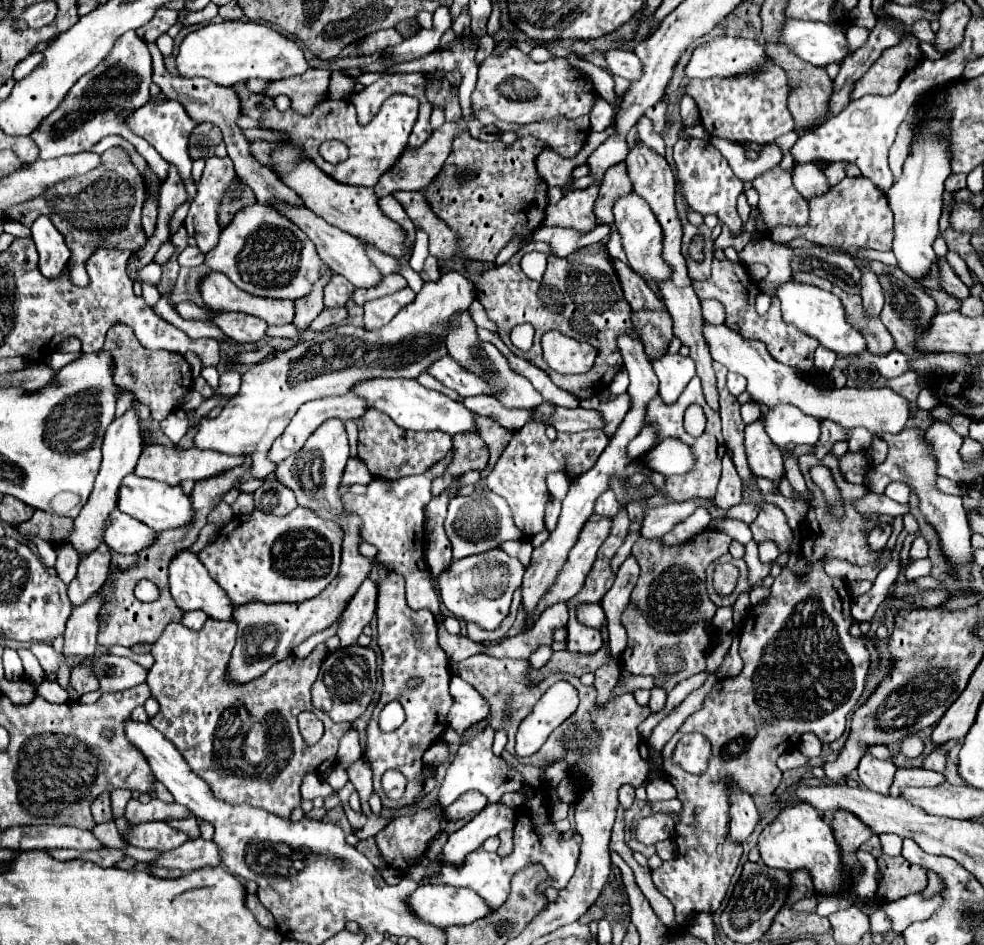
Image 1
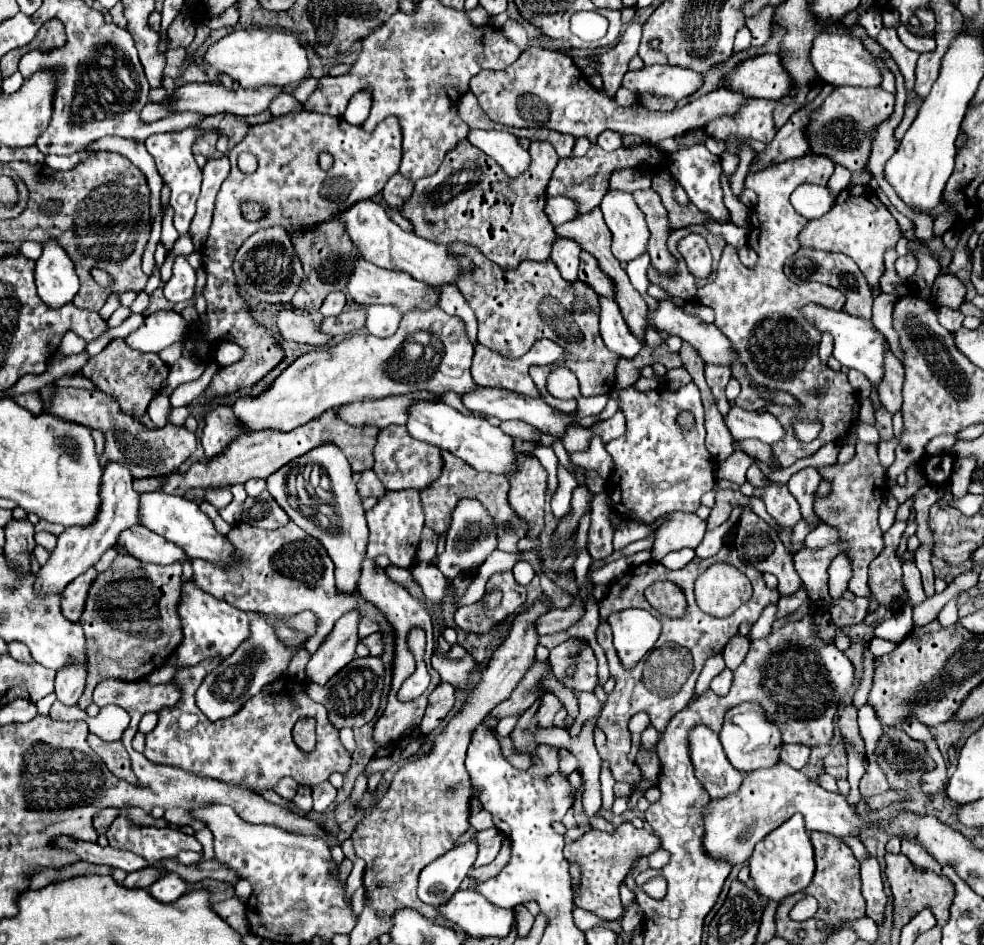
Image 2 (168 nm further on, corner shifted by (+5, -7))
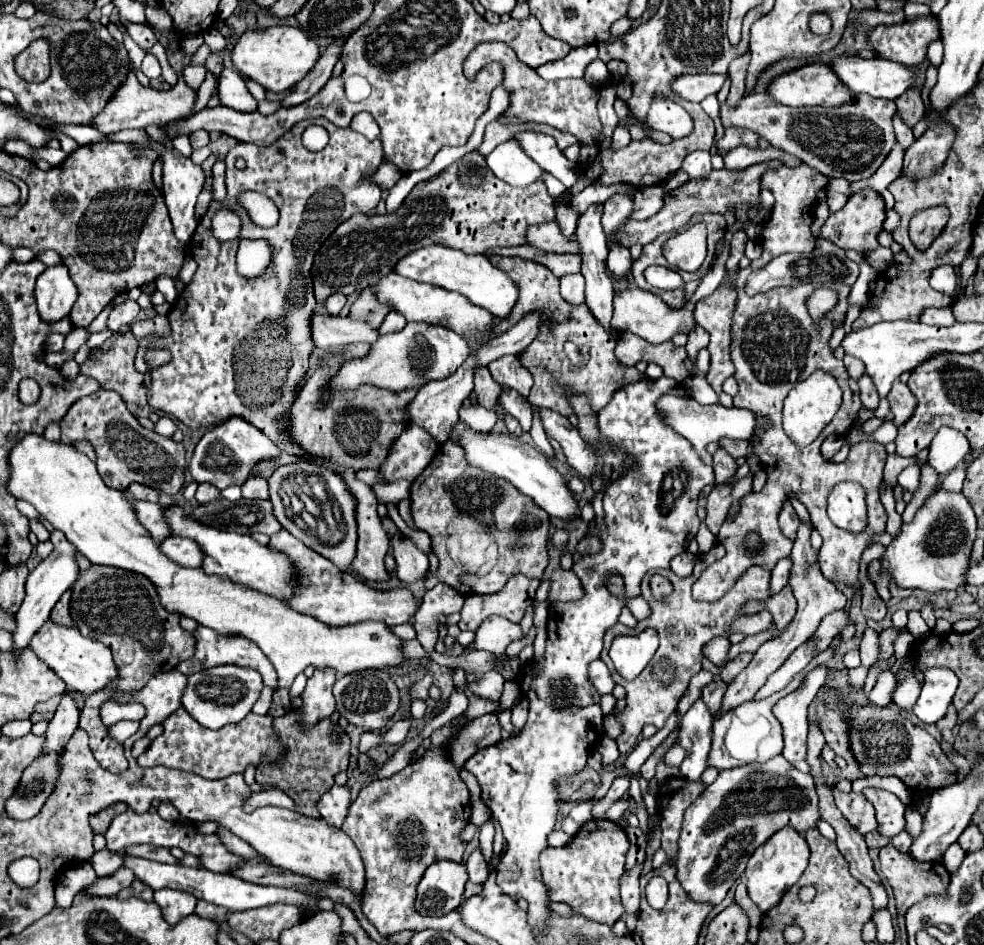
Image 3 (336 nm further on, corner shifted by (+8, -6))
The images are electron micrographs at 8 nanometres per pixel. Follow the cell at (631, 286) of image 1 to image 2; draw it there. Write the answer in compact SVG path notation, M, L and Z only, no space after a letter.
M582 252L580 254L578 278L582 282L588 282L600 296L614 298L614 284L610 284L608 276L598 268L598 262L594 260L594 256L590 256L590 252Z

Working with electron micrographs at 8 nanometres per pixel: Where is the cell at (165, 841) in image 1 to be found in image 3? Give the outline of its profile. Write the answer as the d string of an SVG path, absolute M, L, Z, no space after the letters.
M125 811L121 815L115 815L115 819L111 821L109 829L105 831L105 839L107 839L107 849L121 853L127 845L135 845L135 843L151 843L151 845L159 845L159 847L179 847L185 853L191 853L199 859L199 867L213 871L213 873L231 873L235 869L239 869L245 859L231 853L229 849L225 849L225 845L221 843L219 835L201 835L197 831L195 823L181 823L181 821L165 821L161 819L157 813L135 813L135 811Z

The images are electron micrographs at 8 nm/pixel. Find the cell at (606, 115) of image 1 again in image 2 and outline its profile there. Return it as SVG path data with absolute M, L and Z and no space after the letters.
M610 130L602 132L602 136L598 136L596 144L598 144L600 148L604 148L604 150L616 150L616 148L622 146L620 134L618 134L618 132L610 132Z

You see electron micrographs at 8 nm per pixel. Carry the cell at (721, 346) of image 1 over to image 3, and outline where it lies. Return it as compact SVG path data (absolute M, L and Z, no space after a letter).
M627 287L623 291L617 291L615 299L613 299L613 317L611 317L611 327L615 327L617 331L631 331L635 335L639 335L641 339L659 345L669 341L675 333L685 331L691 333L695 329L695 317L691 307L683 307L679 311L667 307L657 295L643 291L639 287Z

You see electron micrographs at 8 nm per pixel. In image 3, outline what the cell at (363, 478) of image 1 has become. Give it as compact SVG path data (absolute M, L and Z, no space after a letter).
M367 469L367 471L359 471L359 473L357 473L357 479L365 481L365 483L369 483L369 485L387 483L387 481L383 479L383 475L379 475L379 471L371 471L371 469Z

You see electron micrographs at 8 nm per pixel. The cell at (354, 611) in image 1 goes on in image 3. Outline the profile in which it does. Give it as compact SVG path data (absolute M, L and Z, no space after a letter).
M315 671L311 679L307 679L307 687L301 693L301 731L307 731L319 723L319 719L331 717L335 709L335 699L333 699L333 683L337 681L335 671Z

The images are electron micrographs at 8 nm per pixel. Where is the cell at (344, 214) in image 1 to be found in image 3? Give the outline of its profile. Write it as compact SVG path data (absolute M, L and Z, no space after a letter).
M439 245L423 247L423 249L417 249L411 255L403 257L397 263L395 273L403 275L407 279L415 279L419 283L429 283L435 287L443 287L447 291L457 291L463 297L467 297L471 303L485 307L495 317L503 317L503 319L507 319L511 315L511 311L517 303L517 297L519 297L513 279L505 271L493 267L485 255L465 255L463 251L439 247Z

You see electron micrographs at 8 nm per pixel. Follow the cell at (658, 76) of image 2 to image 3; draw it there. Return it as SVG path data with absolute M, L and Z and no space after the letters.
M683 75L677 77L671 87L687 101L701 103L709 95L717 95L727 75Z

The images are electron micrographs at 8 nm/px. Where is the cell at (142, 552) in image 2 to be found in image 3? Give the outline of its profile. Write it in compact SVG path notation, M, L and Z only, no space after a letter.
M171 537L165 539L159 549L173 559L175 563L183 567L201 567L203 565L203 551L199 551L199 545L193 539L181 539L181 537Z

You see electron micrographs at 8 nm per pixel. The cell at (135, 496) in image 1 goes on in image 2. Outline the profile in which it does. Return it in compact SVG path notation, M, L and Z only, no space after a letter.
M142 492L138 496L140 496L138 516L142 526L150 528L152 532L158 532L160 536L166 536L166 540L170 540L172 544L178 544L190 558L204 558L220 566L232 562L234 558L232 544L226 540L226 536L214 530L214 524L198 508L194 500L188 500L184 496L172 496L166 492Z

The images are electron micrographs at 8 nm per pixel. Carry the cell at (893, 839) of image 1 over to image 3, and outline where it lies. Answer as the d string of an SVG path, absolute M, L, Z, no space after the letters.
M903 829L899 835L895 835L895 837L891 839L891 845L893 845L893 847L897 847L899 851L903 851L903 853L907 853L907 851L909 851L911 843L913 843L913 839L911 839L911 835L907 835L907 831L905 831L905 829Z

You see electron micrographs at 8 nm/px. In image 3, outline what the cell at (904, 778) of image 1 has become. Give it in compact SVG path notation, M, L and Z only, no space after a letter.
M833 787L833 795L835 795L835 803L841 809L843 817L851 823L851 827L855 831L859 831L859 835L867 835L867 833L877 829L875 809L863 797L863 793L853 793L853 791L841 793L839 789Z

